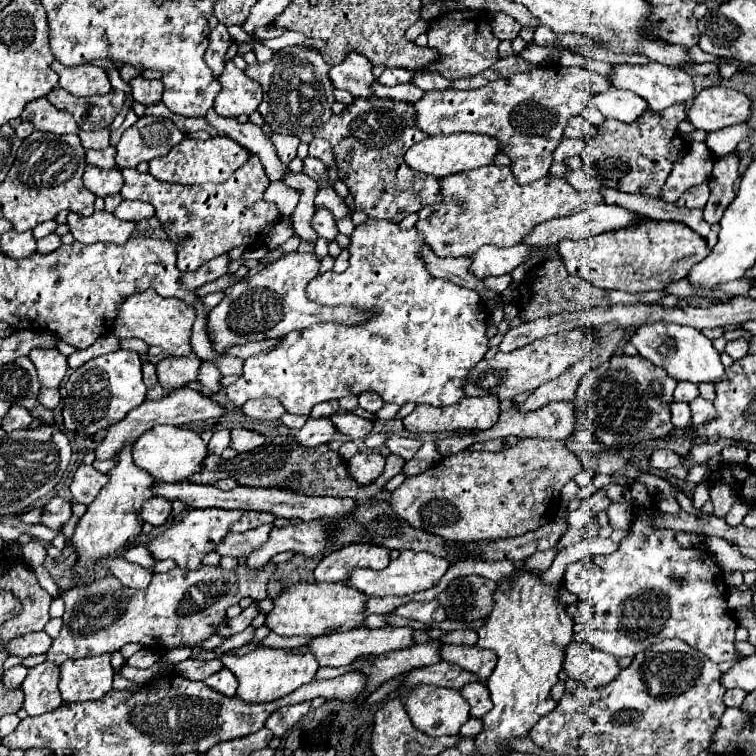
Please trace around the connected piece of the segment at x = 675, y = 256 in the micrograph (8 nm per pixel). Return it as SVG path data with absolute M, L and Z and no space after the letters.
M648 221L644 225L636 225L630 229L618 229L602 235L594 235L580 241L560 241L558 253L564 259L566 271L574 277L582 277L588 283L592 283L598 289L620 289L628 293L640 293L640 291L662 291L670 283L686 277L690 269L700 263L708 253L708 243L698 233L694 233L688 225L676 223L676 221Z

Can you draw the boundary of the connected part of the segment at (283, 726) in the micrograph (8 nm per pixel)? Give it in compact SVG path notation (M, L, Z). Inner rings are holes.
M298 703L290 707L282 707L276 713L272 713L266 721L266 729L270 729L276 737L284 737L298 721L310 711L310 703Z

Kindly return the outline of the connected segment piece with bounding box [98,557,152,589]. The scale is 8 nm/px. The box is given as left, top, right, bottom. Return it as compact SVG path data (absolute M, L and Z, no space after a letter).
M124 557L102 558L98 561L98 565L112 573L114 577L118 577L126 587L146 589L150 585L152 575L144 567L140 567L136 563L130 563Z

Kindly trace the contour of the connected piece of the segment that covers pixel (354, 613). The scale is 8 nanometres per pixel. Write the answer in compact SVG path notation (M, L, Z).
M296 583L284 587L274 599L274 609L266 617L266 625L284 637L320 637L336 631L350 631L364 625L366 603L368 597L364 593L344 583Z

